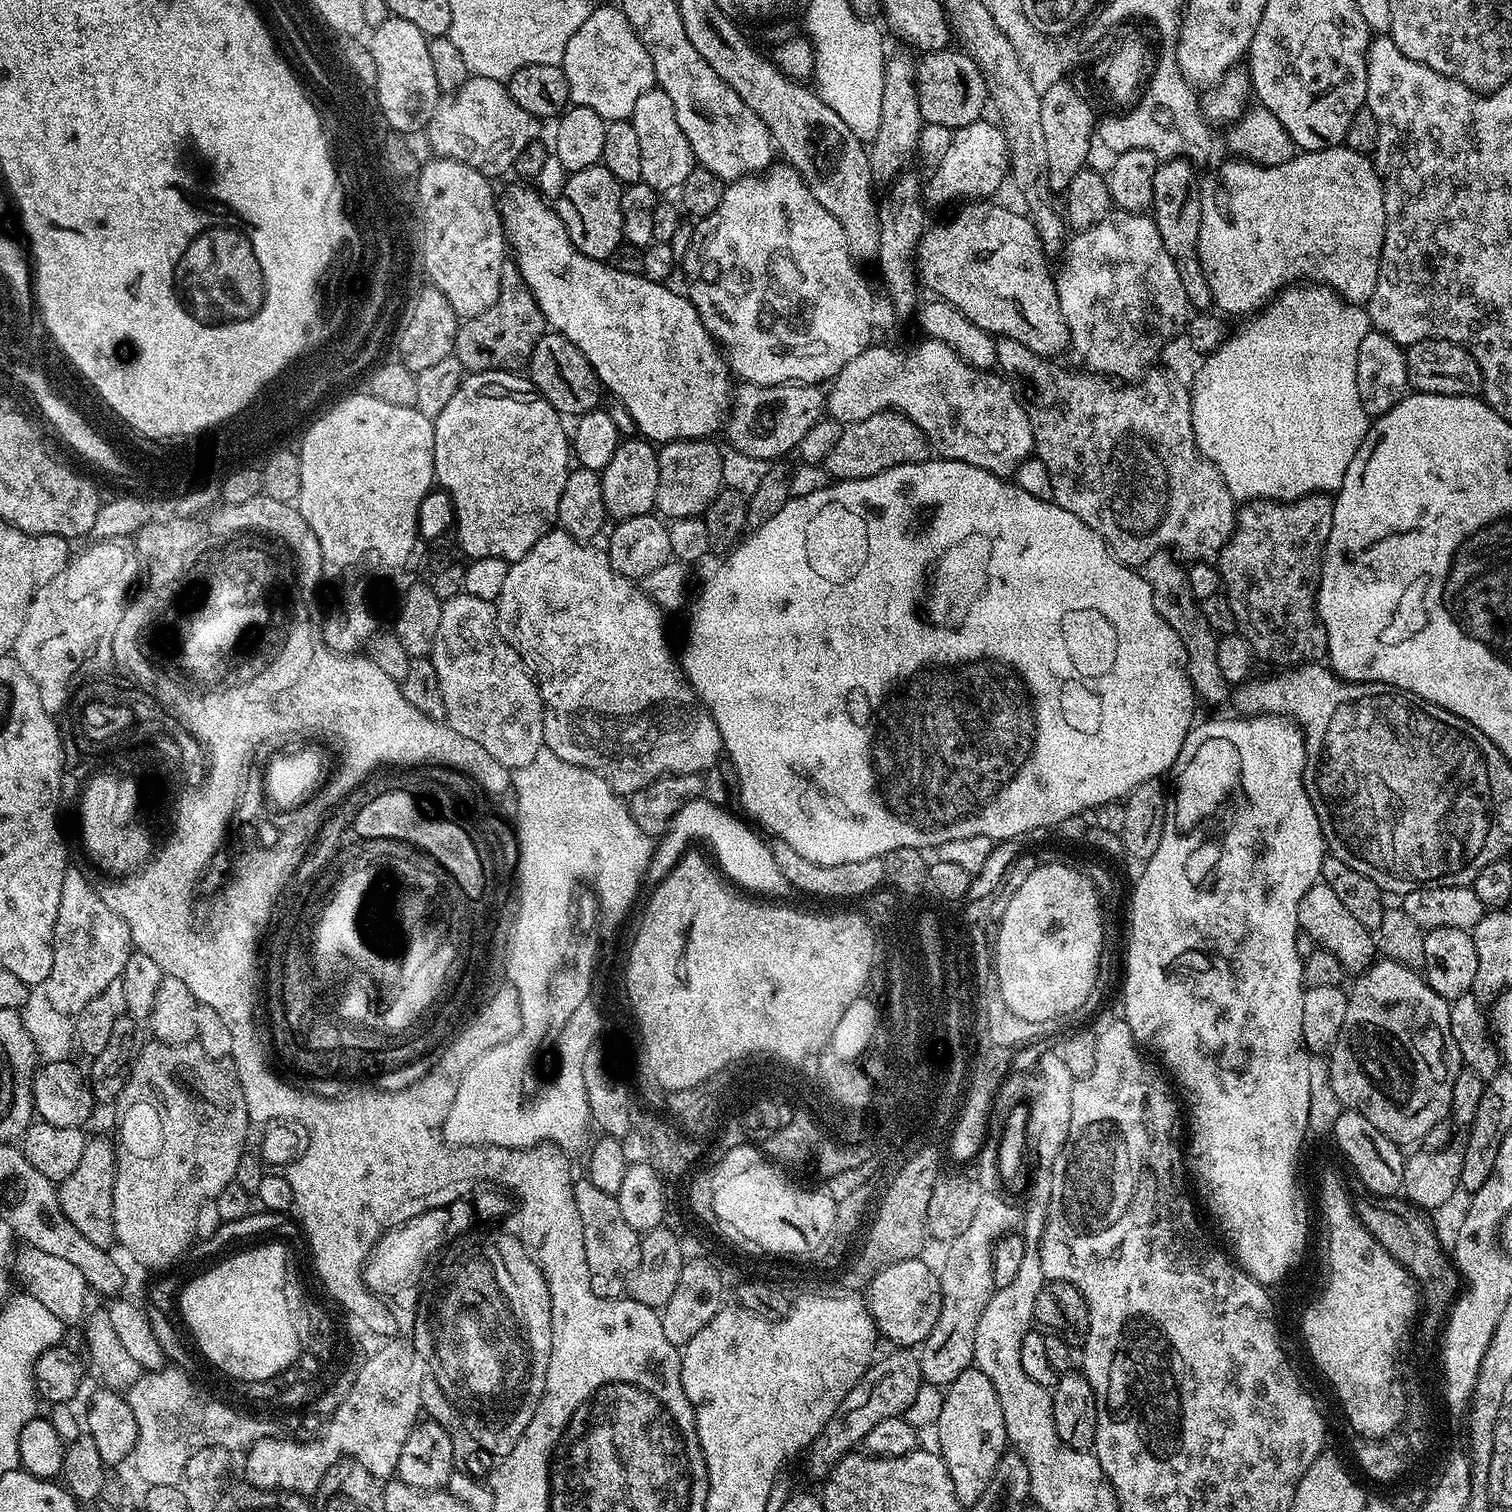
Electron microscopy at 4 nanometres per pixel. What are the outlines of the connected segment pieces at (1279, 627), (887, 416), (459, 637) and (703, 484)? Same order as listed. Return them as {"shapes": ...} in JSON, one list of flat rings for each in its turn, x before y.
{"shapes":[[[1313,494,1304,496,1300,500,1281,502,1279,500,1253,500,1245,503,1236,512,1236,530,1225,544,1223,552,1218,556,1218,567,1222,581,1223,591,1232,601,1234,618,1236,619,1236,632,1244,637,1253,653,1264,660,1269,660,1276,666,1299,666,1301,664,1314,664,1323,661,1328,654,1328,639,1324,623,1320,621,1320,611,1316,608,1316,595,1320,589,1320,571,1324,568,1324,547,1328,544,1330,530,1334,526,1334,500,1328,494]],[[889,410,845,427,823,465,837,481,861,480,890,470,896,464,920,464,929,456,928,440,920,427,903,412]],[[464,591,443,601,442,618,438,622,438,634,432,643,430,659,438,674,442,702,446,702,448,727,462,734,462,738,478,742,490,758,508,769,515,770,534,762,534,757,544,747,544,703,528,665,515,647,502,638,493,601,474,598]],[[711,439,702,440,672,440,663,445,658,452,658,494,656,495,655,511,669,521,681,520,687,516,703,517,708,511,710,502,725,487,722,476,722,452,712,445]]]}

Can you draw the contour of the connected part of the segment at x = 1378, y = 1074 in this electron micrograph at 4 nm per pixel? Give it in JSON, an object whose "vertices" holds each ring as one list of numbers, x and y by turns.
{"vertices":[[1383,958,1377,959,1373,964,1371,964,1366,971,1359,973,1355,977,1356,985,1353,988,1350,988,1348,992,1348,1005,1346,1006,1346,1022,1342,1022,1342,1030,1338,1034,1338,1038,1336,1041,1332,1043,1332,1047,1330,1049,1330,1055,1327,1057,1328,1062,1328,1073,1330,1074,1330,1086,1334,1086,1334,1094,1338,1094,1338,1098,1340,1099,1341,1105,1345,1109,1351,1110,1353,1112,1357,1112,1358,1114,1362,1114,1362,1118,1366,1118,1366,1122,1370,1122,1374,1126,1378,1126,1378,1130,1382,1130,1382,1134,1386,1134,1386,1138,1390,1138,1394,1143,1399,1144,1401,1146,1407,1146,1407,1144,1412,1144,1415,1142,1423,1141,1424,1136,1426,1134,1430,1134,1430,1130,1434,1130,1434,1126,1438,1126,1438,1122,1442,1122,1443,1120,1448,1120,1451,1110,1452,1110,1452,1091,1454,1090,1454,1082,1452,1081,1454,1075,1454,1067,1452,1068,1452,1056,1454,1060,1454,1053,1456,1052,1456,1043,1454,1042,1454,1038,1450,1034,1450,1010,1448,1009,1449,1001,1444,1000,1435,990,1429,986,1428,981,1424,979,1423,975,1417,969,1407,968,1406,966,1402,966,1398,962,1394,962,1393,960,1385,960]]}

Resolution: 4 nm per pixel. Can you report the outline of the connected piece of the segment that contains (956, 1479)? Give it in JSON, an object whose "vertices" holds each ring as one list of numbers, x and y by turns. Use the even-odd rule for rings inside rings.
{"vertices":[[980,1368,962,1370,962,1374,947,1385,934,1432,940,1443,940,1457,946,1462,946,1470,950,1470,950,1482,954,1482,954,1494,965,1510,971,1510,982,1497,989,1495,998,1462,1009,1447,1002,1402,998,1402,994,1382,990,1382]]}

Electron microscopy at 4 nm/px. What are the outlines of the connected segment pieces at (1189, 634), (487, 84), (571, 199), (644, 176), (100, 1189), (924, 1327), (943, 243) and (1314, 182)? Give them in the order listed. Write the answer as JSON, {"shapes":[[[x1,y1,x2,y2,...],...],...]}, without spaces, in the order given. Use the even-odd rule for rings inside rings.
{"shapes":[[[1162,550,1143,565,1142,575,1154,594,1154,606,1158,610,1158,614,1162,614,1162,618,1166,618,1166,622,1174,630,1174,634,1178,634,1178,638,1186,650,1188,677,1197,697,1203,703,1205,700,1208,704,1227,705,1230,700,1230,685,1223,677,1222,667,1218,664,1218,636,1206,622,1201,601,1196,599,1194,590,1190,590,1188,568,1171,551]],[[469,75,468,80,458,86,458,90,441,95,438,106,430,118,426,129,428,144,433,148,437,157,445,160,457,160,474,170,478,170,484,176,497,178,504,171,515,165,518,154,526,150,528,144,537,143,541,121,537,117,526,114,514,98,510,98,507,87,501,81,494,78,482,78,481,76]],[[602,162,567,177,560,196,555,197,554,207,558,218,566,226,566,234,570,234,570,242,574,242,582,254,595,260,607,261,621,251,624,240,623,194,620,180,614,178,614,174,610,174]],[[659,86,652,87,638,98,630,119,642,149,641,181,660,194,667,188,679,189,693,170,694,157,690,142,686,142,686,134,682,134,682,126,678,126,678,118,674,116,674,102,666,98]],[[96,1136,86,1139,86,1150,82,1150,82,1159,79,1160,74,1174,70,1178,59,1181,58,1191,60,1194,60,1210,74,1222,78,1229,94,1246,111,1249,116,1235,114,1234,114,1178,116,1177,116,1145,111,1139,104,1136]],[[921,1258,894,1262,869,1282,866,1303,876,1321,876,1331,883,1339,885,1336,892,1346,904,1350,915,1349,934,1330,938,1314,942,1314,942,1286,937,1269]],[[984,198,973,199,971,202,965,203,963,206,960,206,960,207,965,206,965,208,958,209,956,212,956,217,954,217,953,220,949,222,949,224,936,224,933,226,933,228,931,225,931,227,929,227,927,231,925,231,924,235,921,236,920,242,918,245,918,276,919,276,919,279,922,281,923,287,925,284,925,286,928,287,930,291,932,291,929,293,935,294,937,297,939,297,939,299,949,300,949,302,955,308,957,308,958,310,962,310,962,314,966,314,966,318,970,318,970,322,974,322,978,326,982,326,982,330,991,332,993,337,999,338,1001,336,1009,336,1010,338,1014,338,1018,342,1022,342,1022,346,1026,346,1030,350,1034,350,1036,353,1039,354,1039,356,1043,356,1045,358,1056,358,1056,355,1058,355,1059,352,1067,353,1070,348,1070,335,1068,333,1068,323,1067,321,1064,320,1062,306,1058,302,1058,294,1056,293,1056,281,1054,279,1054,272,1053,272,1053,269,1052,269,1052,272,1050,269,1048,269,1048,260,1046,257,1044,257,1044,255,1046,255,1046,249,1045,249,1044,243,1040,241,1040,235,1036,233,1036,224,1033,223,1033,221,1029,219,1029,217,1028,217,1028,220,1029,220,1028,221,1026,217,1019,216,1018,213,1011,212,1010,209,1003,208,1003,206,1000,204,988,204,988,203,992,203,992,202,989,202,987,199,984,199]],[[1347,146,1327,148,1317,152,1301,151,1293,156,1290,162,1278,166,1264,166,1247,158,1228,158,1220,168,1220,192,1224,195,1223,212,1220,208,1205,207,1202,212,1200,238,1197,244,1198,259,1204,267,1204,277,1210,282,1212,299,1219,311,1248,312,1256,314,1261,311,1281,290,1295,285,1297,282,1311,282,1316,286,1333,288,1339,296,1350,304,1367,305,1374,294,1374,286,1378,282,1380,255,1386,234,1386,206,1384,205,1384,181,1381,173,1376,171,1375,163,1367,155,1355,152]]]}

